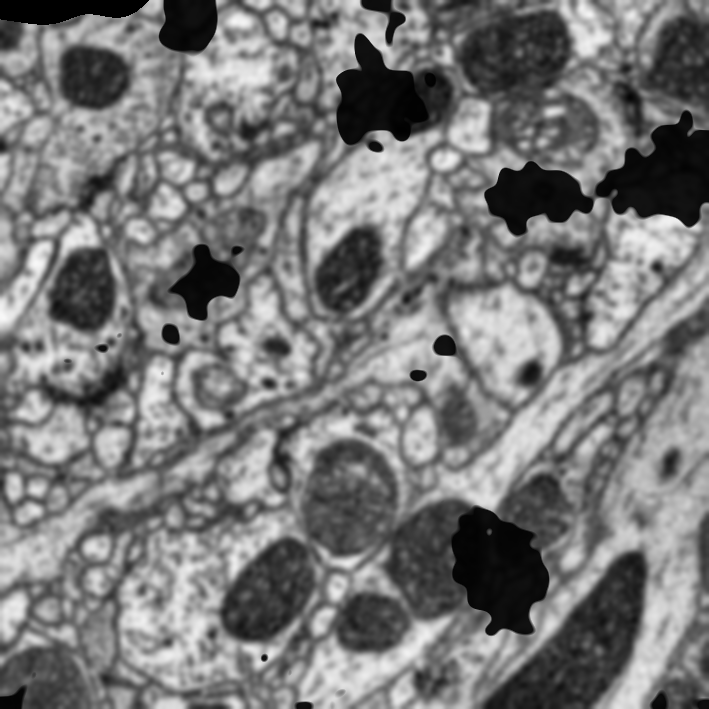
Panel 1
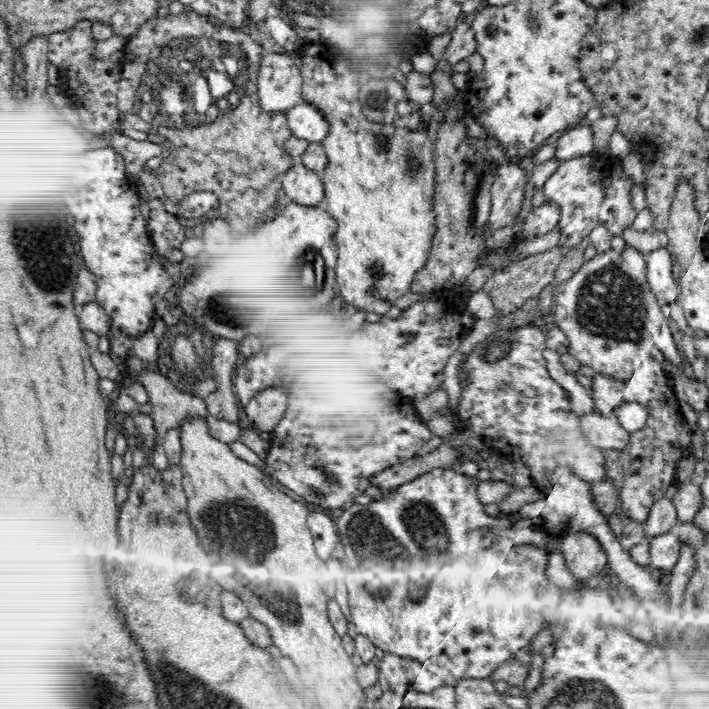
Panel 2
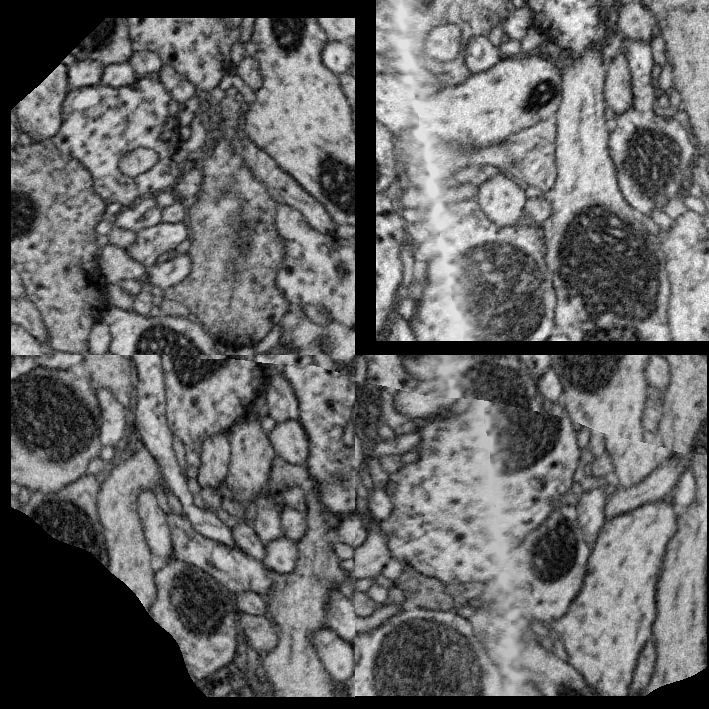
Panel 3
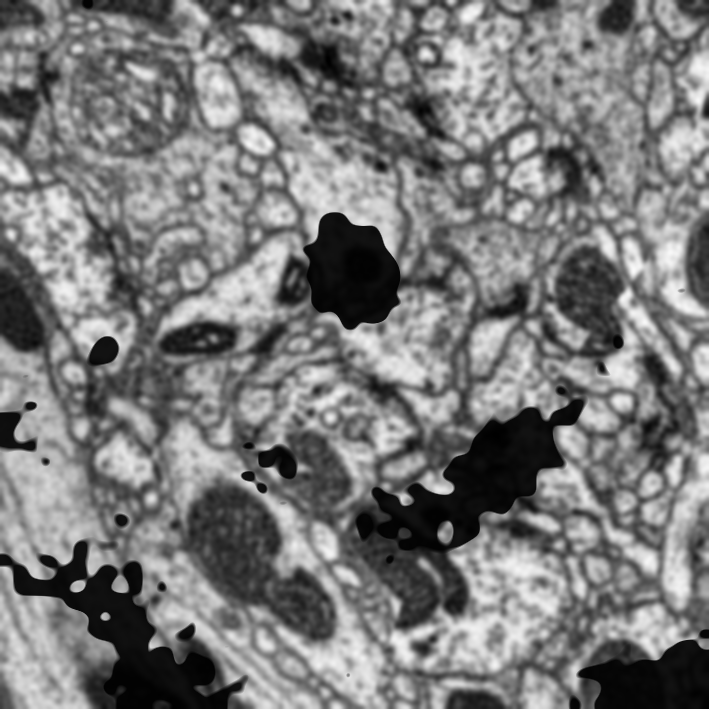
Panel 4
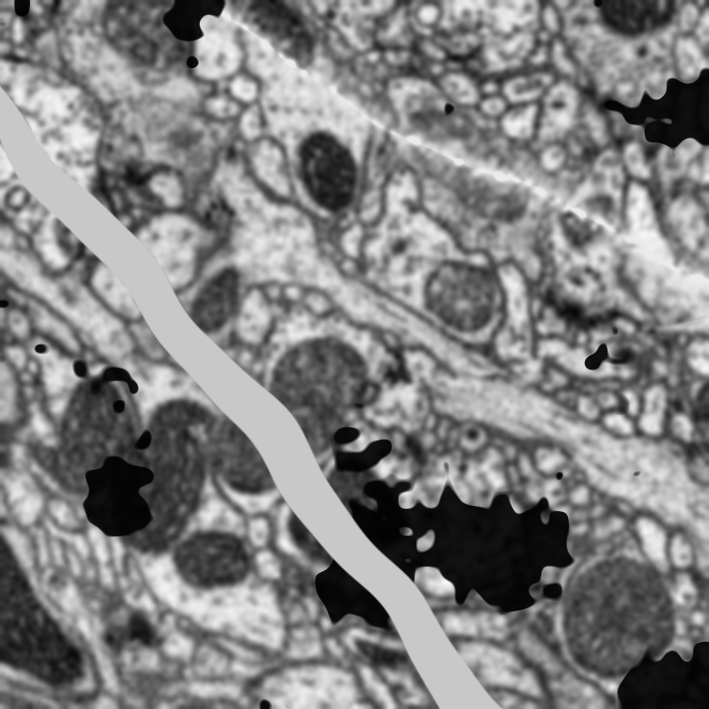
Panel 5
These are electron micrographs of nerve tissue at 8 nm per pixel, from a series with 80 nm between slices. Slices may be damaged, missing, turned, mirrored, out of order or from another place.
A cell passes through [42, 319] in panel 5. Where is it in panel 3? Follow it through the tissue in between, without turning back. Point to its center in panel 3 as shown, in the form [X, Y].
[617, 89]

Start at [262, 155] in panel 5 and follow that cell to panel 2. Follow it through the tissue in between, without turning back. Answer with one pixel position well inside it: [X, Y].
[299, 184]

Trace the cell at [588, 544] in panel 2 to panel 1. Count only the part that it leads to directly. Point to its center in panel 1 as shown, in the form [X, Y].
[95, 548]

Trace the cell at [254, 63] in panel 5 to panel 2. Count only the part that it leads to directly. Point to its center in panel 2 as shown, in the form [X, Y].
[382, 189]

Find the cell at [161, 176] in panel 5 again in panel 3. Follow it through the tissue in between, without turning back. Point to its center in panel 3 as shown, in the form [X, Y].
[480, 55]

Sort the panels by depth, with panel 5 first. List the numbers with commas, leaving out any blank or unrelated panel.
5, 1, 3, 4, 2

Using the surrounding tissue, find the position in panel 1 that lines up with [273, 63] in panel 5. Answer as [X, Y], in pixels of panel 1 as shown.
[420, 141]

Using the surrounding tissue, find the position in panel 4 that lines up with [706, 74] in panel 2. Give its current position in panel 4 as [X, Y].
[634, 45]

